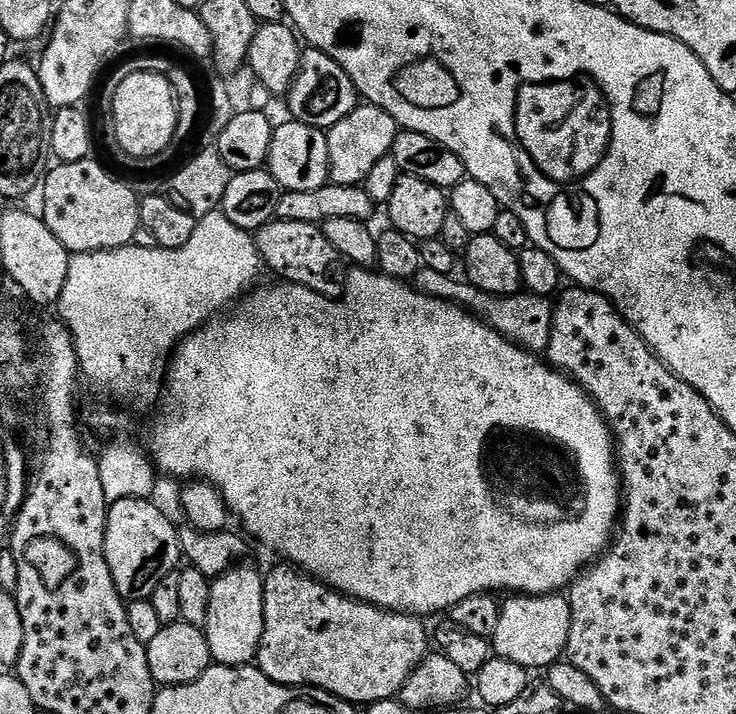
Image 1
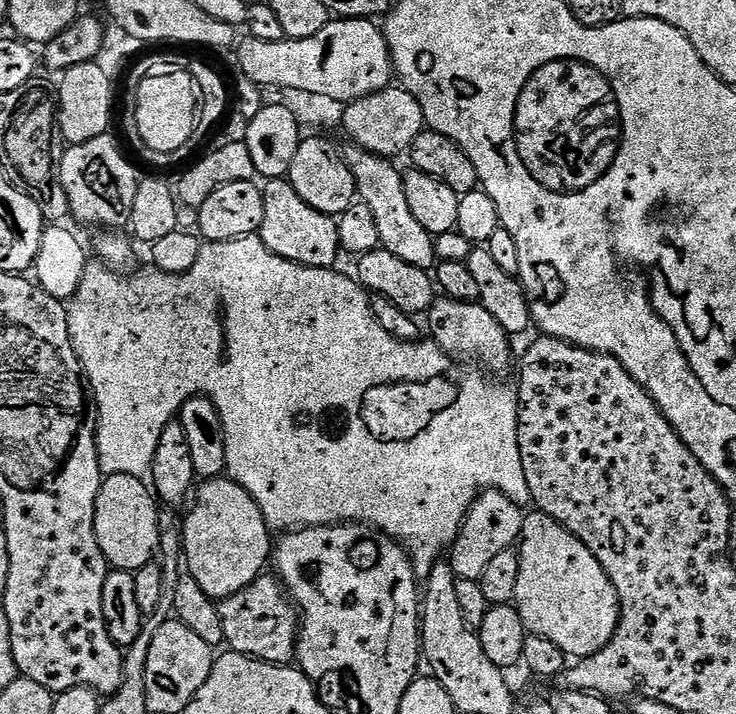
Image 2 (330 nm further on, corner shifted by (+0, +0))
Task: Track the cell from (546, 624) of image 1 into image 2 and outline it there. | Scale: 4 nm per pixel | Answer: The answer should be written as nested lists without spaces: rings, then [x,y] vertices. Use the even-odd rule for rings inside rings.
[[[539,510],[529,511],[525,515],[518,551],[520,565],[514,607],[522,618],[525,632],[554,642],[554,646],[558,646],[558,650],[562,650],[569,658],[598,654],[598,650],[602,650],[602,646],[610,642],[620,621],[620,603],[616,587],[610,582],[606,570],[602,570],[598,558],[594,558],[594,554],[586,550],[581,540],[574,538],[574,534],[566,530],[566,526],[562,526],[554,518]]]

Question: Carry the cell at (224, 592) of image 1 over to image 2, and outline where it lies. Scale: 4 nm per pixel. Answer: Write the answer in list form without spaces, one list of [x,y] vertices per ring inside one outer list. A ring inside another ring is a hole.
[[[217,478],[203,481],[191,504],[192,509],[182,523],[182,556],[186,561],[186,572],[194,578],[194,582],[198,582],[198,586],[202,586],[202,590],[206,590],[211,600],[219,602],[250,586],[267,569],[264,568],[267,564],[269,567],[274,552],[274,536],[262,510],[258,510],[258,502],[254,502],[250,493],[233,480]]]

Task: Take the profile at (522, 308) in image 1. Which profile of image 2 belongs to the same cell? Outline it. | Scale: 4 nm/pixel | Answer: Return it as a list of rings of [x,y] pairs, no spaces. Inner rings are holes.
[[[259,234],[254,236],[243,236],[237,240],[227,240],[226,242],[208,242],[201,247],[198,254],[198,262],[194,262],[194,266],[190,266],[190,270],[186,270],[186,274],[166,274],[165,272],[157,272],[155,270],[137,271],[132,275],[124,275],[118,272],[110,271],[107,266],[100,262],[89,263],[88,268],[84,271],[82,282],[78,286],[78,290],[72,295],[72,299],[67,301],[68,309],[68,329],[70,330],[70,338],[74,350],[80,359],[80,365],[84,368],[86,383],[90,389],[91,395],[96,402],[96,415],[98,423],[96,425],[96,449],[98,450],[98,462],[100,463],[100,471],[104,476],[112,476],[114,474],[130,474],[141,478],[147,477],[152,471],[152,463],[154,462],[154,450],[158,450],[158,440],[162,438],[162,432],[166,430],[166,426],[172,420],[177,419],[180,415],[180,407],[190,398],[195,396],[204,396],[208,400],[214,402],[214,406],[218,410],[218,414],[222,418],[222,426],[226,434],[226,469],[227,479],[233,480],[238,486],[242,486],[242,490],[246,490],[254,498],[254,502],[258,502],[258,510],[262,510],[264,520],[269,529],[276,534],[287,534],[297,528],[317,528],[318,526],[330,526],[331,524],[367,524],[373,528],[377,528],[379,532],[385,532],[391,536],[393,540],[399,540],[403,544],[408,556],[412,560],[412,564],[416,568],[417,577],[427,578],[434,565],[441,563],[442,557],[446,550],[451,549],[456,540],[456,536],[460,532],[460,528],[464,524],[464,520],[471,510],[472,504],[479,498],[481,492],[485,489],[500,491],[518,505],[520,509],[527,509],[532,504],[532,495],[530,494],[530,486],[526,482],[526,470],[522,470],[522,450],[518,450],[518,410],[520,409],[520,398],[515,387],[512,388],[508,384],[499,384],[496,380],[487,380],[483,376],[485,373],[471,372],[471,367],[465,366],[463,363],[457,362],[453,357],[444,353],[440,347],[434,342],[404,343],[396,337],[392,337],[382,328],[378,319],[374,316],[372,309],[372,299],[367,288],[360,283],[359,279],[353,278],[351,275],[343,276],[342,273],[336,272],[335,267],[331,268],[307,268],[298,262],[290,262],[286,258],[278,258],[278,254],[274,254],[266,246],[266,242],[262,242]]]

